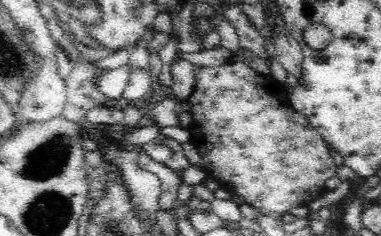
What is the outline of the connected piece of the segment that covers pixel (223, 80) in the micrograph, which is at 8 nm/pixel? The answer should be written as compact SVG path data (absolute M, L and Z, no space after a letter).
M232 58L230 62L225 62L225 64L219 66L211 66L211 68L197 66L195 68L195 90L193 90L193 94L183 102L183 107L187 108L192 114L192 123L188 126L188 130L191 134L189 142L197 148L201 155L204 164L203 168L206 169L211 177L219 181L222 187L222 193L243 196L246 210L250 213L262 212L263 214L284 214L284 216L286 216L286 212L289 212L291 208L295 206L306 206L309 202L313 202L313 200L327 192L325 182L332 176L336 176L340 161L328 147L329 144L325 144L325 139L319 136L319 133L309 126L309 122L305 120L305 116L299 116L299 114L291 108L289 98L287 98L283 86L279 86L279 82L273 80L272 76L269 76L269 78L267 78L267 76L261 76L260 69L255 68L255 70L253 70L253 68L254 67L251 66L248 60L241 62L233 61Z

